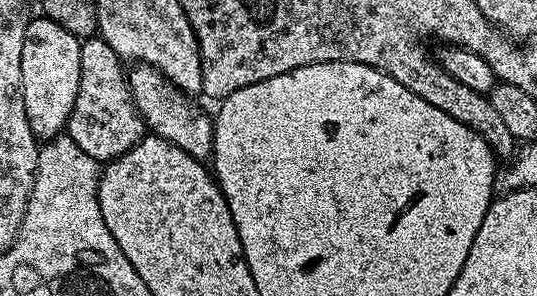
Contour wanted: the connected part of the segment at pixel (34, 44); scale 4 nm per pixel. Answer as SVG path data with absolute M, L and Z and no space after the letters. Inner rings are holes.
M44 16L37 17L31 17L26 23L24 52L20 52L20 72L24 75L24 112L28 112L28 124L32 126L35 138L49 140L66 129L66 117L70 115L78 91L82 44L76 36L72 36L72 32L60 28L60 24Z

